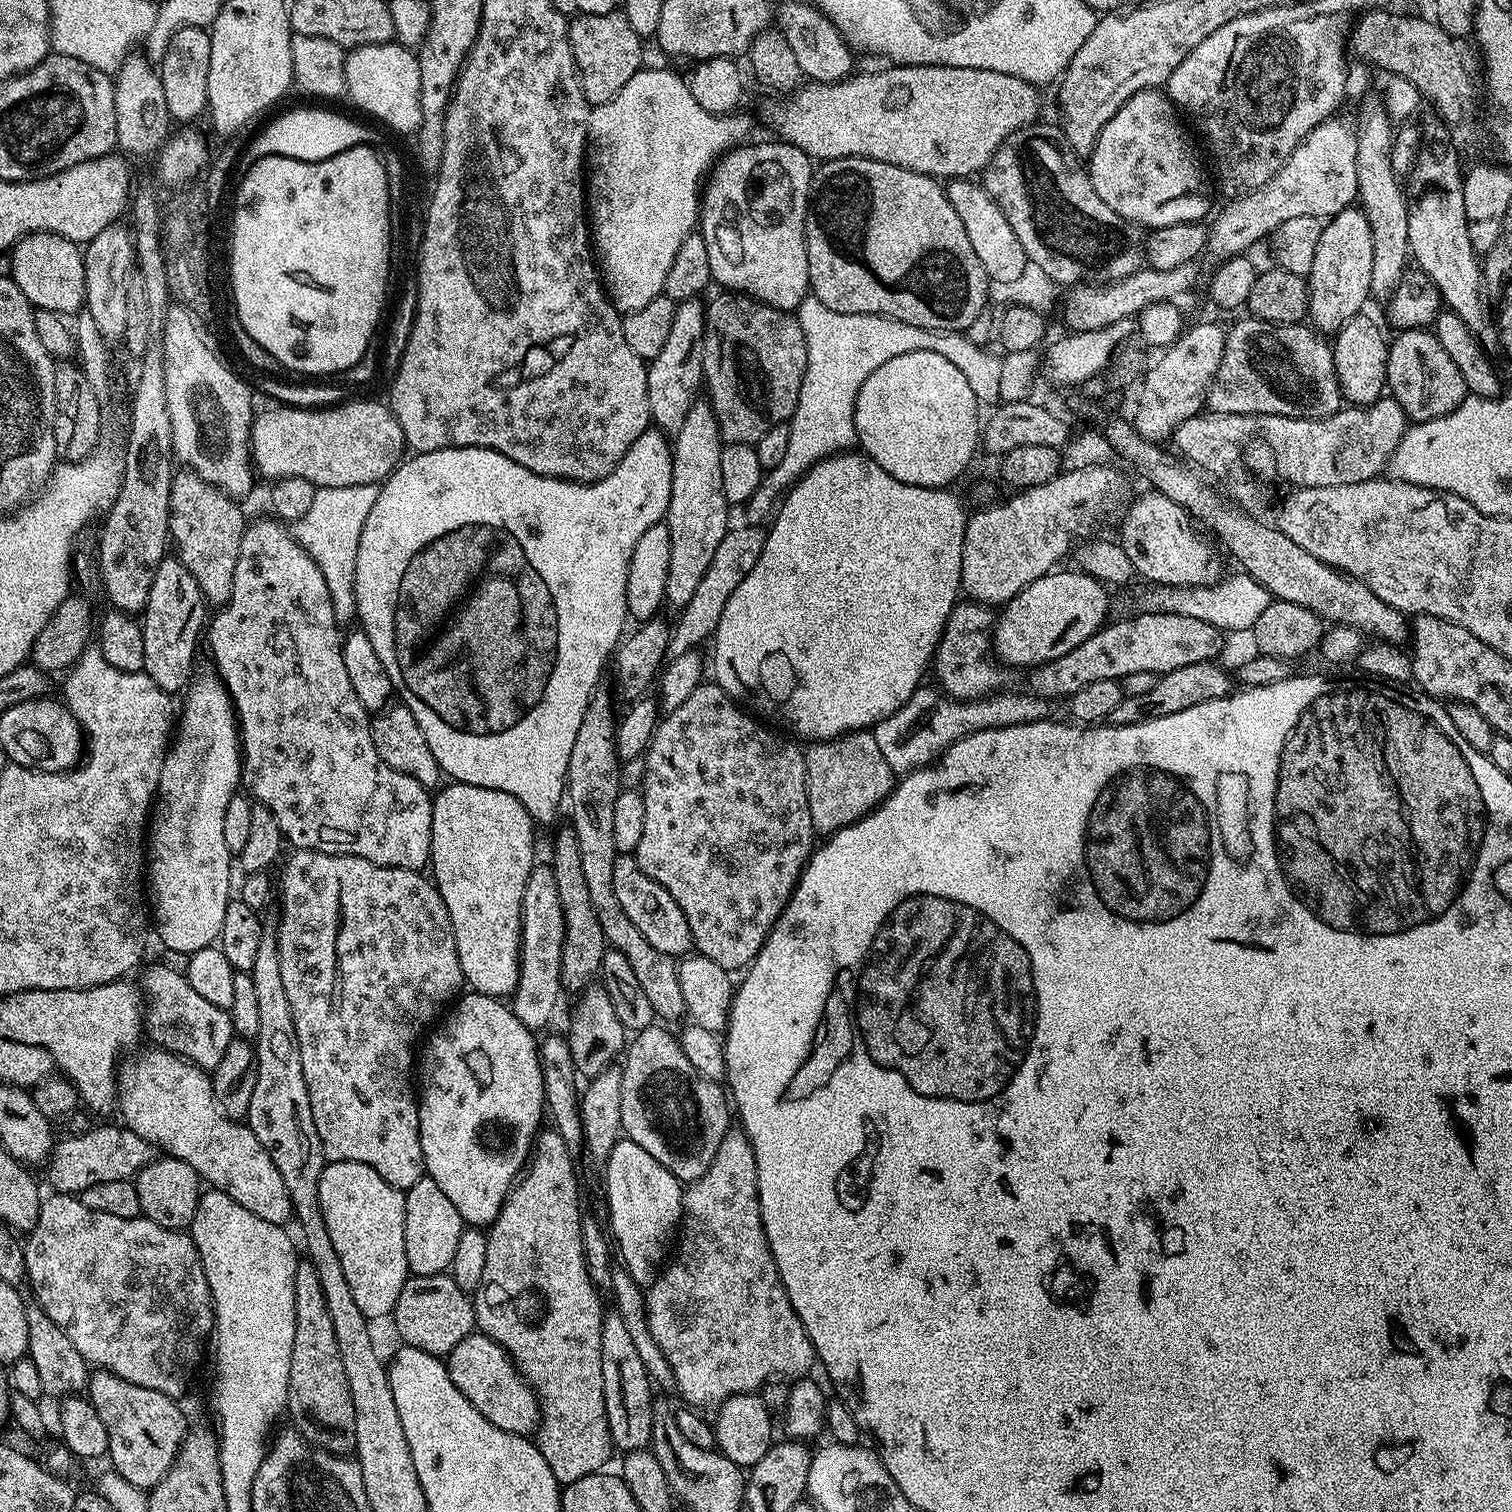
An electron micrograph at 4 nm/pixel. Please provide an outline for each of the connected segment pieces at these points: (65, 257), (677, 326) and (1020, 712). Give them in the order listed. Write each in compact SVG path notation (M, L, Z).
M31 232L16 243L10 255L12 281L18 286L18 290L22 290L22 294L26 294L33 308L76 314L85 307L86 274L81 245L53 232Z
M693 298L677 303L670 335L662 345L658 358L654 358L648 364L646 394L650 398L651 423L665 434L675 434L682 430L682 422L686 422L686 414L690 414L690 406L696 403L702 392L705 305L699 304L700 302L699 299Z
M935 687L932 688L917 688L915 694L897 712L874 725L878 750L882 750L882 758L886 758L888 765L897 774L927 768L939 760L950 745L975 732L1038 722L1049 715L1049 701L1035 694L1019 696L1013 690L1005 690L983 696L981 700L954 700Z

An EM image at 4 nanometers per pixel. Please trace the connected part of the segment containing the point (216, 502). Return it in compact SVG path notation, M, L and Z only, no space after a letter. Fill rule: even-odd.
M191 470L173 475L170 490L168 530L175 555L194 574L200 593L209 605L223 606L234 590L234 566L238 566L238 546L246 527L244 512L233 497L214 487Z

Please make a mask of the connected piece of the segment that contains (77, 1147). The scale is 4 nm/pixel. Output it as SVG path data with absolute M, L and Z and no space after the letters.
M100 1126L84 1136L72 1136L53 1147L48 1162L48 1180L52 1189L63 1195L79 1195L89 1186L98 1182L126 1180L135 1177L137 1172L156 1158L155 1145L134 1134L129 1128Z

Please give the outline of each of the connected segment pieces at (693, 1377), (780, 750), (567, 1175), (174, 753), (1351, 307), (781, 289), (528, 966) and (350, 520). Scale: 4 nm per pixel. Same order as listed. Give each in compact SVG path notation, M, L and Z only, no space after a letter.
M729 1130L725 1134L722 1138L722 1146L718 1146L718 1154L714 1154L714 1162L710 1162L710 1170L706 1170L706 1174L702 1174L702 1178L691 1181L683 1189L682 1199L684 1210L682 1213L682 1235L679 1237L679 1240L681 1239L680 1257L672 1265L669 1263L659 1273L658 1279L646 1292L650 1332L654 1334L654 1342L658 1342L658 1346L662 1346L662 1354L666 1354L666 1358L674 1370L678 1392L681 1392L688 1399L685 1401L689 1405L713 1404L713 1406L719 1406L731 1396L738 1395L739 1392L755 1393L757 1391L756 1387L763 1380L770 1379L775 1372L780 1376L792 1376L791 1378L803 1377L807 1373L804 1371L811 1366L812 1360L814 1364L812 1339L808 1337L803 1322L798 1318L795 1310L792 1309L788 1292L784 1289L784 1283L780 1280L776 1263L772 1257L772 1251L768 1245L768 1239L764 1233L762 1214L760 1213L760 1199L758 1198L756 1159L754 1158L752 1143L748 1141L748 1135L743 1130Z
M701 682L694 690L694 694L690 694L690 698L686 698L686 702L678 706L678 710L667 713L656 725L656 733L652 735L648 751L643 755L645 774L642 795L646 802L646 819L642 839L638 842L634 853L636 861L650 878L654 878L654 882L658 882L666 889L670 898L674 898L674 902L678 902L682 914L686 914L695 951L701 956L712 957L712 960L718 962L718 966L722 966L729 974L747 969L752 959L759 954L768 937L768 931L772 929L774 922L790 902L792 891L796 889L804 866L814 851L814 843L812 844L814 833L808 801L808 771L804 765L804 752L798 745L775 736L768 728L763 728L755 719L759 720L729 698L719 684Z
M544 1130L537 1135L526 1171L513 1184L490 1225L486 1270L482 1270L482 1282L474 1293L475 1327L504 1347L520 1375L528 1381L528 1387L536 1393L540 1423L534 1443L561 1486L599 1473L608 1455L614 1452L602 1386L600 1296L596 1293L599 1292L597 1285L588 1277L584 1261L580 1237L580 1188L576 1185L576 1168L572 1160L573 1153L566 1150L566 1142L562 1142L556 1131Z
M199 676L189 683L183 697L184 713L181 716L179 713L178 731L162 762L158 799L150 820L150 835L146 840L146 880L150 885L151 903L152 900L156 903L154 932L160 935L161 942L170 951L183 954L211 948L220 939L222 917L226 915L230 899L228 891L234 888L234 884L228 881L232 868L234 872L234 856L226 846L222 818L226 815L230 798L237 795L242 784L242 745L232 699L228 697L228 690L219 676Z
M1359 207L1344 208L1323 225L1313 265L1306 275L1307 319L1311 327L1321 334L1335 334L1350 318L1361 315L1365 311L1364 303L1372 296L1373 270L1374 238L1370 222Z
M752 143L731 148L712 165L702 188L698 232L706 242L706 254L710 254L712 279L717 285L721 284L721 289L751 296L781 312L792 312L810 292L804 219L808 213L808 190L812 186L814 164L793 144Z
M537 863L526 882L520 907L520 973L516 990L510 997L512 1013L522 1022L522 1026L539 1030L552 1020L556 1003L560 1000L562 985L562 938L564 919L562 902L558 902L558 886L554 874L547 863Z
M375 484L317 487L314 502L310 502L310 510L306 510L306 514L302 514L302 518L294 524L296 541L302 550L306 550L306 554L310 554L310 558L314 558L322 570L322 578L326 578L330 602L334 602L336 622L341 626L356 620L354 566L358 542L362 538L362 526L366 526L366 514L370 514L370 506L374 506L379 493L379 487Z

